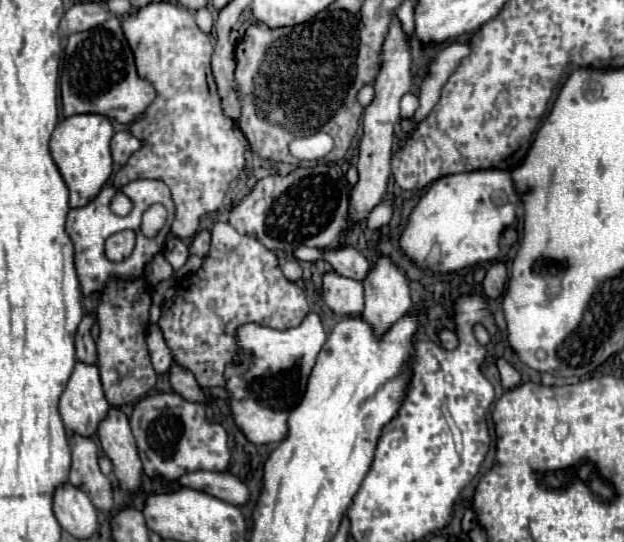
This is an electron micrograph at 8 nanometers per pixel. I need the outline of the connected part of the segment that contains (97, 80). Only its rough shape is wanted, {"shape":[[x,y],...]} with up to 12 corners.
{"shape":[[116,16],[68,36],[64,116],[132,124],[156,98]]}

